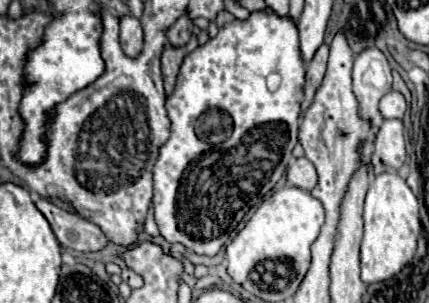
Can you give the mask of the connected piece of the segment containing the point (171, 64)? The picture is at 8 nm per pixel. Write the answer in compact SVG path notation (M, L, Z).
M192 35L192 39L182 47L172 47L172 45L164 47L160 61L162 61L162 79L164 79L166 95L172 93L172 87L176 81L176 71L180 69L180 59L184 59L184 55L188 55L188 51L192 51L196 45L198 45L196 35Z

